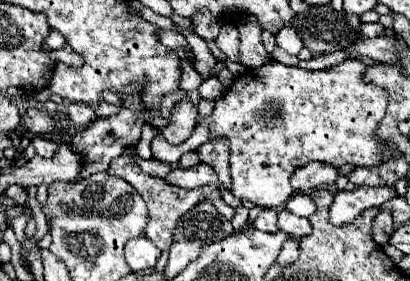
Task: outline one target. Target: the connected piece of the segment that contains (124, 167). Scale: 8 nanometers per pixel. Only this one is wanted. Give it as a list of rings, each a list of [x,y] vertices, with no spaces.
[[[129,147],[121,157],[113,159],[111,161],[111,167],[109,167],[109,175],[113,177],[121,177],[125,179],[127,183],[131,183],[137,193],[143,197],[143,201],[147,203],[147,209],[149,209],[149,223],[145,227],[145,235],[159,247],[159,249],[169,249],[171,245],[171,237],[173,237],[173,231],[177,227],[177,221],[193,207],[197,205],[197,201],[203,201],[203,199],[209,199],[213,201],[213,205],[219,209],[219,213],[227,219],[233,219],[235,215],[235,209],[229,207],[223,197],[221,197],[221,191],[217,185],[203,185],[203,187],[197,187],[197,189],[181,189],[181,187],[175,187],[175,185],[169,185],[165,179],[157,179],[157,177],[151,177],[147,173],[141,171],[141,167],[133,161],[133,155],[135,155],[135,147]]]

